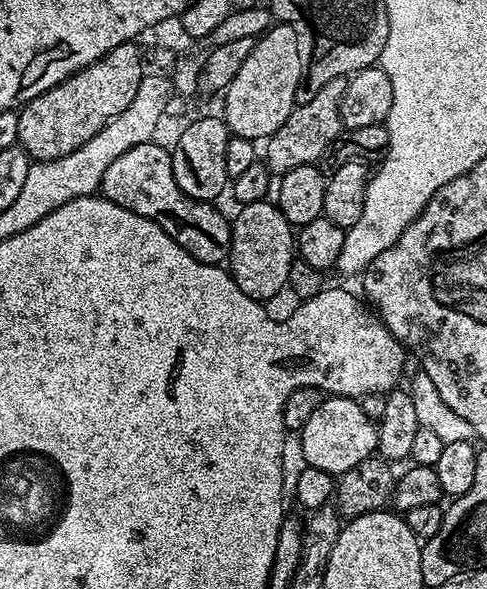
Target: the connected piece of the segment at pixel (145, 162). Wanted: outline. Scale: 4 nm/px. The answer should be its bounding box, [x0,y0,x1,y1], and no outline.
[99,141,232,264]

